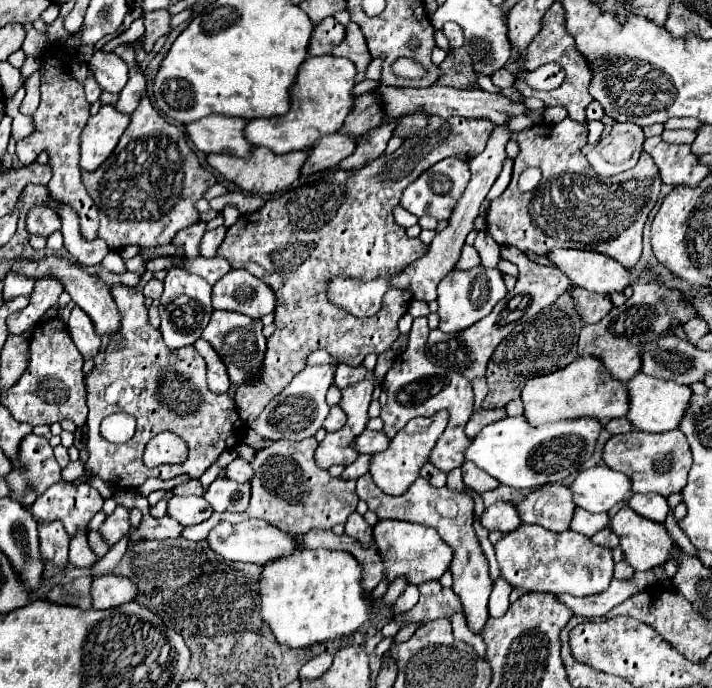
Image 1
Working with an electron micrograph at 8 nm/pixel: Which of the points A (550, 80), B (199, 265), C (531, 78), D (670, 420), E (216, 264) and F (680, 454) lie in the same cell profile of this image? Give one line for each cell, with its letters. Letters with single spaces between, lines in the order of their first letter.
A C
B E
D
F

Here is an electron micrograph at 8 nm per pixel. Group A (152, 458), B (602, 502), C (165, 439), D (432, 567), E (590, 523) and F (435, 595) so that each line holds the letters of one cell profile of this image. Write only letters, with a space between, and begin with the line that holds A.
A C
B
D
E
F

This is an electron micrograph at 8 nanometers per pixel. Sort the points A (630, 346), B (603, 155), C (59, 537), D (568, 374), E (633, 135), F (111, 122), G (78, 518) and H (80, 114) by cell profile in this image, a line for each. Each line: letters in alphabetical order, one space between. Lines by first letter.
A
B E
C
D
F
G
H

